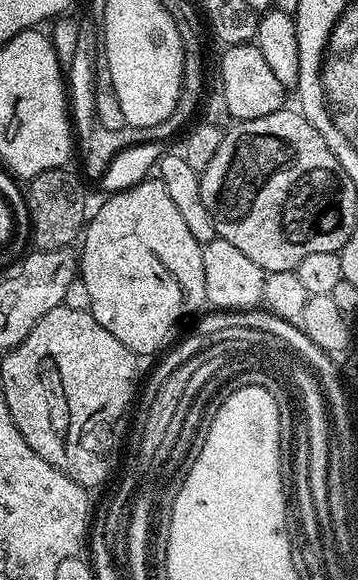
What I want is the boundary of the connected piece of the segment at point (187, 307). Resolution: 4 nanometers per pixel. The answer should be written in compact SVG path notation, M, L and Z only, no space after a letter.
M149 176L134 187L111 193L106 199L95 214L93 211L80 238L80 277L84 288L88 288L88 309L90 315L133 354L154 354L173 336L181 318L188 317L193 310L203 309L206 289L202 246L192 232L188 232L188 224L184 224L180 211L172 204L157 176Z

